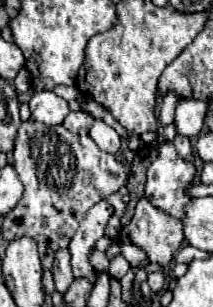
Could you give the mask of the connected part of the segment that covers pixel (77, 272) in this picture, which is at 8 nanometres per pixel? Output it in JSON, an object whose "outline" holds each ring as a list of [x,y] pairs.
{"outline":[[[107,199],[99,201],[97,205],[93,205],[87,215],[83,217],[75,237],[69,243],[69,251],[71,251],[71,267],[73,267],[73,277],[75,279],[87,279],[91,283],[97,281],[97,271],[93,269],[93,265],[89,263],[89,255],[95,249],[95,243],[99,237],[103,237],[105,225],[113,215],[113,207],[109,205]]]}

